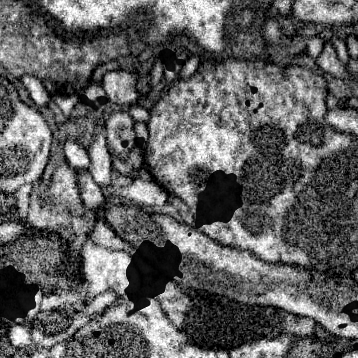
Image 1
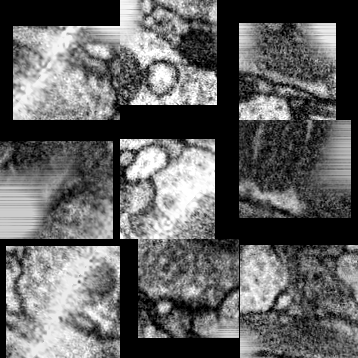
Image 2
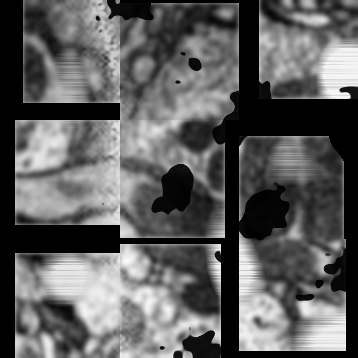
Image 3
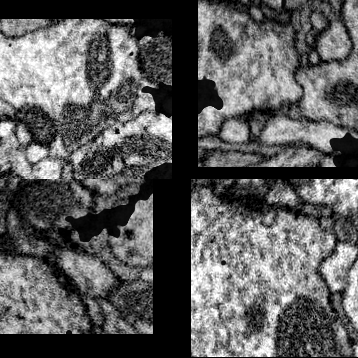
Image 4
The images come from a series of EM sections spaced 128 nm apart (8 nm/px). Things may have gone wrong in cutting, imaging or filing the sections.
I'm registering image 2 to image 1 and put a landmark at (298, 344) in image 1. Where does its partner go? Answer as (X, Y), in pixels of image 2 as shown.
(283, 117)

